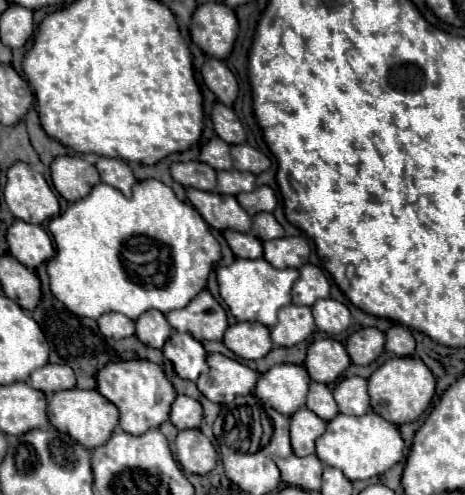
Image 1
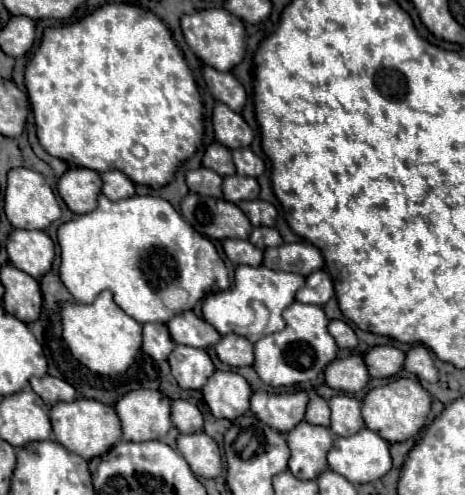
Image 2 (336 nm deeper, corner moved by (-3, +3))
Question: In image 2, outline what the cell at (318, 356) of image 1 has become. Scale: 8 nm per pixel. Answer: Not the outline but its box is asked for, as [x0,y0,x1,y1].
[325,355,369,393]

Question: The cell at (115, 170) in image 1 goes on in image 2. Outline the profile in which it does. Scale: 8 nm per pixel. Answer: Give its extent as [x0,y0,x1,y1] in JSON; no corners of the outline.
[101,171,135,201]

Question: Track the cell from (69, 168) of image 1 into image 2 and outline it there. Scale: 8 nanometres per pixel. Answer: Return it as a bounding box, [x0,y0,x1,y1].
[57,167,101,215]

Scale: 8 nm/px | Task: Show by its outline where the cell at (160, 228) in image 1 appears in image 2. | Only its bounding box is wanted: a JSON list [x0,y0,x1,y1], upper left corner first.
[57,195,231,323]

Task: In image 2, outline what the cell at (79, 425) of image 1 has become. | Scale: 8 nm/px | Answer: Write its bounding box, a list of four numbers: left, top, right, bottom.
[51,399,121,461]

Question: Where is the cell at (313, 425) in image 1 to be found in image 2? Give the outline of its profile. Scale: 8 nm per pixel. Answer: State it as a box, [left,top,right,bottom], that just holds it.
[287,421,333,479]

